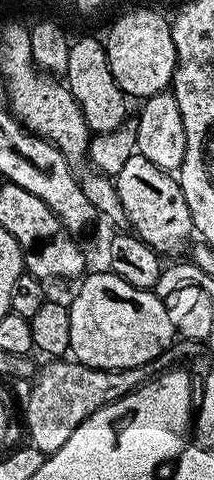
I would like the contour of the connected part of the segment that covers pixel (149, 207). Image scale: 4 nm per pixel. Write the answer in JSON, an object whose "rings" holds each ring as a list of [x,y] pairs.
{"rings":[[[135,154],[121,167],[114,185],[124,206],[126,221],[129,227],[134,227],[131,228],[133,235],[139,236],[145,244],[166,258],[185,246],[186,239],[194,232],[194,223],[188,202],[184,202],[182,187],[171,173],[148,162],[148,158]]]}

